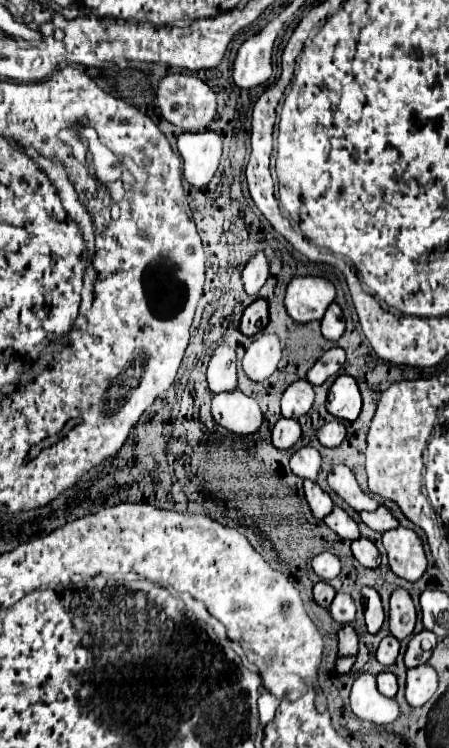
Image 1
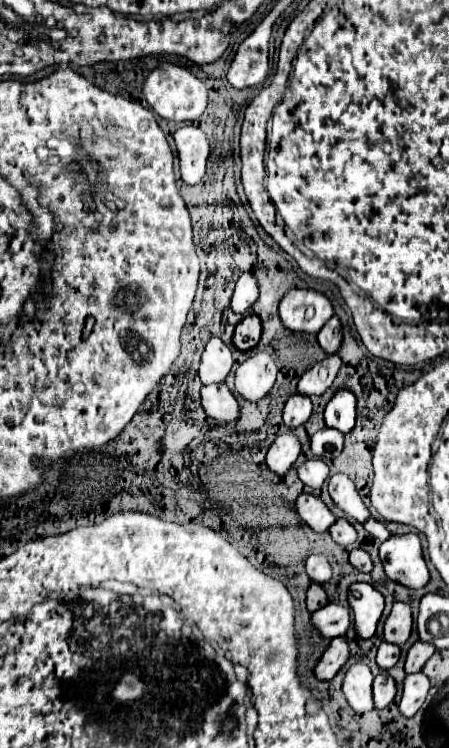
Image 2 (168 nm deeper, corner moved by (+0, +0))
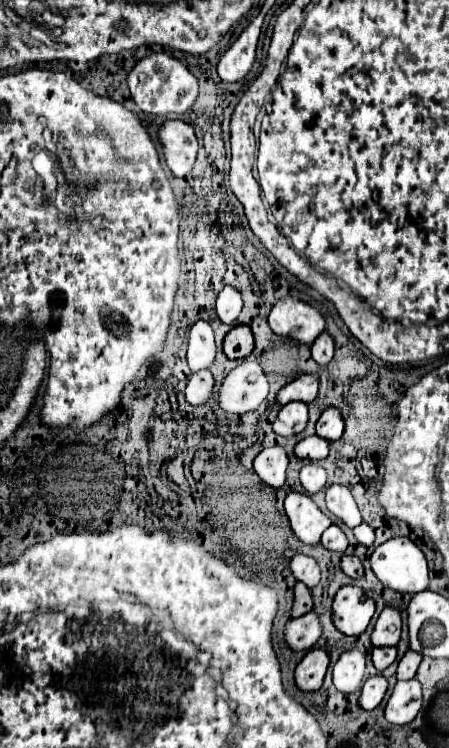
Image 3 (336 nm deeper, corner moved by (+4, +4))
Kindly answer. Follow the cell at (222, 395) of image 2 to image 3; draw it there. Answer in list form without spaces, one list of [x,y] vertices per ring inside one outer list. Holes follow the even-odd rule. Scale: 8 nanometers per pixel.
[[[198,371],[192,373],[188,383],[186,383],[186,401],[190,405],[202,405],[212,397],[212,389],[214,389],[214,377],[210,371]]]

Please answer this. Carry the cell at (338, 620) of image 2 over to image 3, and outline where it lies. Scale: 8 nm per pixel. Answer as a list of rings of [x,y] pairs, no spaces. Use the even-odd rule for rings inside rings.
[[[306,613],[298,619],[292,619],[286,623],[284,629],[284,639],[290,649],[294,651],[308,651],[314,647],[314,643],[322,635],[322,625],[316,613]]]

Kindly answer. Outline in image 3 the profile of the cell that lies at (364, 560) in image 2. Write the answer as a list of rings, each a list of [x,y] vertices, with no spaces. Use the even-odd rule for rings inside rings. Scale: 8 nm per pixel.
[[[344,555],[342,557],[342,563],[340,563],[340,569],[352,577],[352,579],[358,579],[364,575],[364,569],[362,569],[362,563],[358,557],[352,557],[352,555]]]

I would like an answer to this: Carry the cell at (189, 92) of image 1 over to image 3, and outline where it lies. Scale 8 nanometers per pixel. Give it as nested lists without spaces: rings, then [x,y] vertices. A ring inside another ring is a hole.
[[[152,53],[140,59],[134,69],[128,73],[128,89],[134,103],[144,113],[152,115],[166,115],[166,113],[186,113],[198,97],[198,79],[188,71],[184,63],[166,55],[166,53]]]

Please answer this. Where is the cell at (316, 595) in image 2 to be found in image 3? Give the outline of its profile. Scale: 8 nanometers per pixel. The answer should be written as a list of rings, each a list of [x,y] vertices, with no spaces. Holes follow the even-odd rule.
[[[302,583],[294,585],[294,605],[292,605],[292,619],[302,617],[312,611],[312,595],[310,589]]]

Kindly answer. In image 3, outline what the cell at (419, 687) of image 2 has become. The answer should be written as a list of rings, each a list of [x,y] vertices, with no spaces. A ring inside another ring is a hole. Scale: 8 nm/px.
[[[410,679],[410,681],[396,683],[394,693],[388,699],[384,713],[392,725],[406,725],[406,723],[414,721],[420,707],[422,707],[420,683],[418,683],[418,679]]]

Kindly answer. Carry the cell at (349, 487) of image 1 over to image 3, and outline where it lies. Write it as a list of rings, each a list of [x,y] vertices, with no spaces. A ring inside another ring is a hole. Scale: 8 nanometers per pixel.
[[[330,485],[326,489],[326,505],[332,515],[336,515],[346,527],[354,529],[362,523],[362,515],[358,511],[358,505],[344,485]]]

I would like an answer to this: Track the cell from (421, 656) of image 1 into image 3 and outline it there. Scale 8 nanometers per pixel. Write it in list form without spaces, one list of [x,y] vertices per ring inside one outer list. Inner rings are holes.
[[[406,651],[406,655],[400,659],[398,663],[398,671],[396,671],[396,677],[398,679],[412,679],[416,675],[416,669],[422,661],[422,655],[420,653],[414,653],[414,651]]]

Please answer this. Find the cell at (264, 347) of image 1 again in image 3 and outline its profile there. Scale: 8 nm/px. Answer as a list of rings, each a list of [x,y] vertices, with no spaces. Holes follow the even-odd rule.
[[[244,359],[218,387],[218,407],[226,413],[242,415],[260,407],[268,397],[268,379],[256,361]]]

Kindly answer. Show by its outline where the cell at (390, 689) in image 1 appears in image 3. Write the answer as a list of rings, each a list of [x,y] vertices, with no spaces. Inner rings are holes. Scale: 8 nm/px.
[[[382,675],[370,677],[370,679],[364,683],[364,687],[362,687],[358,705],[360,705],[364,711],[376,709],[376,707],[382,703],[384,695],[386,695],[386,687],[388,687],[388,681],[386,681]]]

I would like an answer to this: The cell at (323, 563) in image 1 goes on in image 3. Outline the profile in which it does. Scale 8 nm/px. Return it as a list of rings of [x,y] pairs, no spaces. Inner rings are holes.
[[[294,555],[290,561],[290,571],[292,571],[294,579],[308,585],[308,589],[316,587],[320,581],[320,567],[312,557]]]

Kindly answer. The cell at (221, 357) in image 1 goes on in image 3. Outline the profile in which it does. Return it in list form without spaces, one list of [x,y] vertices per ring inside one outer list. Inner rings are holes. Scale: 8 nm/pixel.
[[[198,321],[190,327],[188,335],[188,365],[192,371],[202,371],[208,369],[214,361],[216,355],[216,345],[214,345],[214,333],[212,327],[206,321]]]

